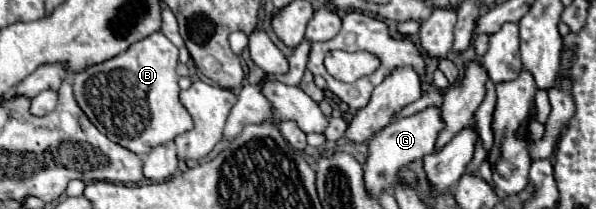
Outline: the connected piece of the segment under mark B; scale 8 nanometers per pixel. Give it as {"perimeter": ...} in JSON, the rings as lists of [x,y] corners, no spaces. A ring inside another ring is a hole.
{"perimeter":[[[153,33],[147,37],[147,41],[139,41],[139,45],[131,45],[127,53],[121,53],[119,57],[113,57],[111,61],[105,61],[103,65],[93,65],[87,69],[87,73],[75,73],[71,77],[73,81],[73,91],[79,107],[85,111],[85,115],[91,119],[91,123],[111,141],[119,143],[121,147],[145,155],[153,147],[163,145],[167,141],[173,141],[177,135],[189,131],[193,127],[193,119],[189,111],[183,107],[179,101],[179,85],[177,85],[177,47],[163,35],[163,33]]]}

